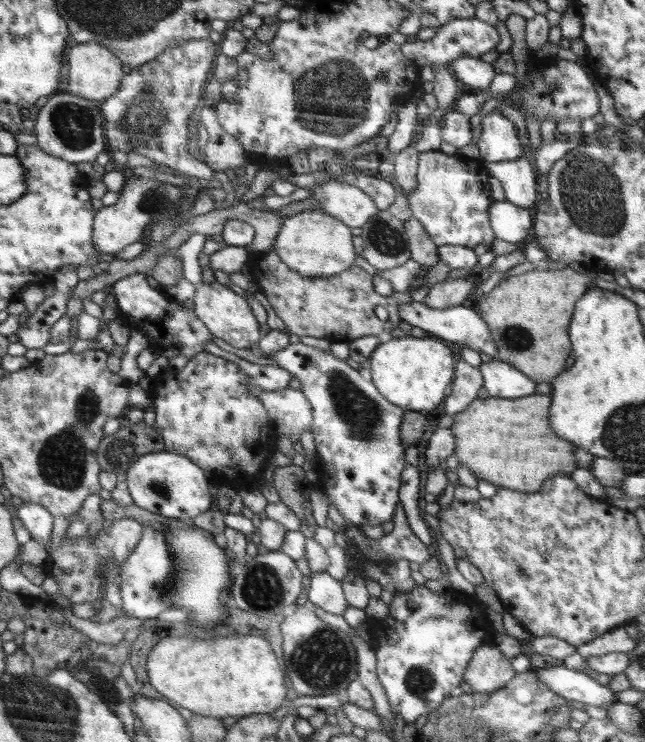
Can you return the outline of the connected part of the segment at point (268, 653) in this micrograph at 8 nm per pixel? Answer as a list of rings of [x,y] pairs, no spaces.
[[[256,634],[210,638],[210,640],[190,638],[190,636],[162,638],[148,654],[146,668],[150,684],[166,700],[173,700],[176,704],[202,716],[241,718],[260,712],[271,714],[282,704],[286,696],[286,684],[284,684],[285,672],[280,670],[280,664],[268,642],[266,637],[256,636]]]

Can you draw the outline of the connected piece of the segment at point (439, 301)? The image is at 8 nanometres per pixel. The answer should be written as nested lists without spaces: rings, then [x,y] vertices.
[[[447,277],[444,282],[433,284],[428,289],[424,303],[440,310],[462,305],[475,285],[476,283],[471,278]]]

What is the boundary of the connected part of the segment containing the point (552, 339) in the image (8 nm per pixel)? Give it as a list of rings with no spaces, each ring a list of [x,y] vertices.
[[[538,267],[501,281],[479,302],[480,316],[490,327],[498,347],[498,360],[510,363],[528,378],[551,382],[564,370],[572,353],[568,340],[568,324],[574,320],[576,302],[588,291],[596,273],[574,272],[570,267],[552,270]]]

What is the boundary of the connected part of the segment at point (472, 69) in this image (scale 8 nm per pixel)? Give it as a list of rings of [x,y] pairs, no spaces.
[[[473,57],[458,58],[449,67],[461,86],[471,91],[489,88],[496,74],[492,64]]]

